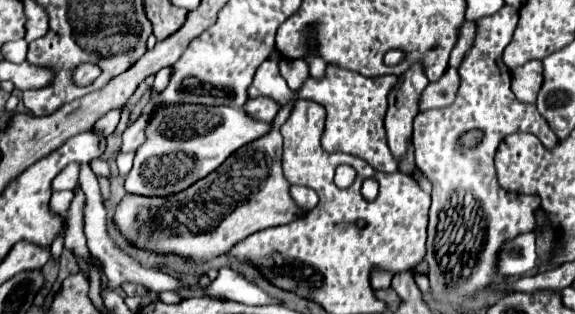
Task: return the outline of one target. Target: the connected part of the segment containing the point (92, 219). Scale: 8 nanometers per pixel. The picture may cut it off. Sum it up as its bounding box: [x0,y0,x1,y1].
[80,164,180,292]

